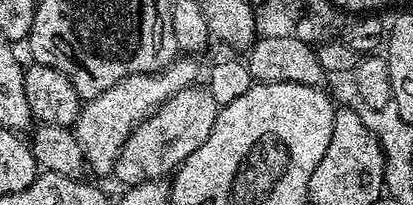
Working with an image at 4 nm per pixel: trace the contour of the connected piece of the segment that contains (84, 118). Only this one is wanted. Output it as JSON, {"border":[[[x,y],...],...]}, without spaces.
{"border":[[[176,57],[164,70],[158,70],[155,74],[131,74],[101,96],[90,99],[80,109],[73,133],[83,146],[83,156],[90,169],[92,166],[97,173],[110,175],[114,171],[115,161],[125,140],[129,140],[135,127],[148,118],[169,96],[181,92],[186,86],[196,85],[198,78],[195,77],[199,74],[199,66],[191,58],[194,57]]]}

